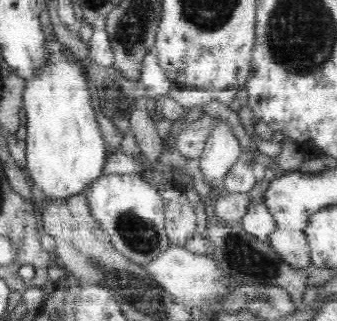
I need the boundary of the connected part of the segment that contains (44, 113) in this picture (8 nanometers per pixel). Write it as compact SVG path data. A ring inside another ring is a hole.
M57 37L50 43L50 50L52 50L50 67L40 77L25 80L21 107L26 113L25 156L27 163L25 167L38 188L44 192L48 204L56 204L82 194L101 178L104 175L107 154L104 146L105 140L96 120L96 111L92 106L92 95L82 66L74 63L70 60L70 56L64 54L66 47L58 41Z

